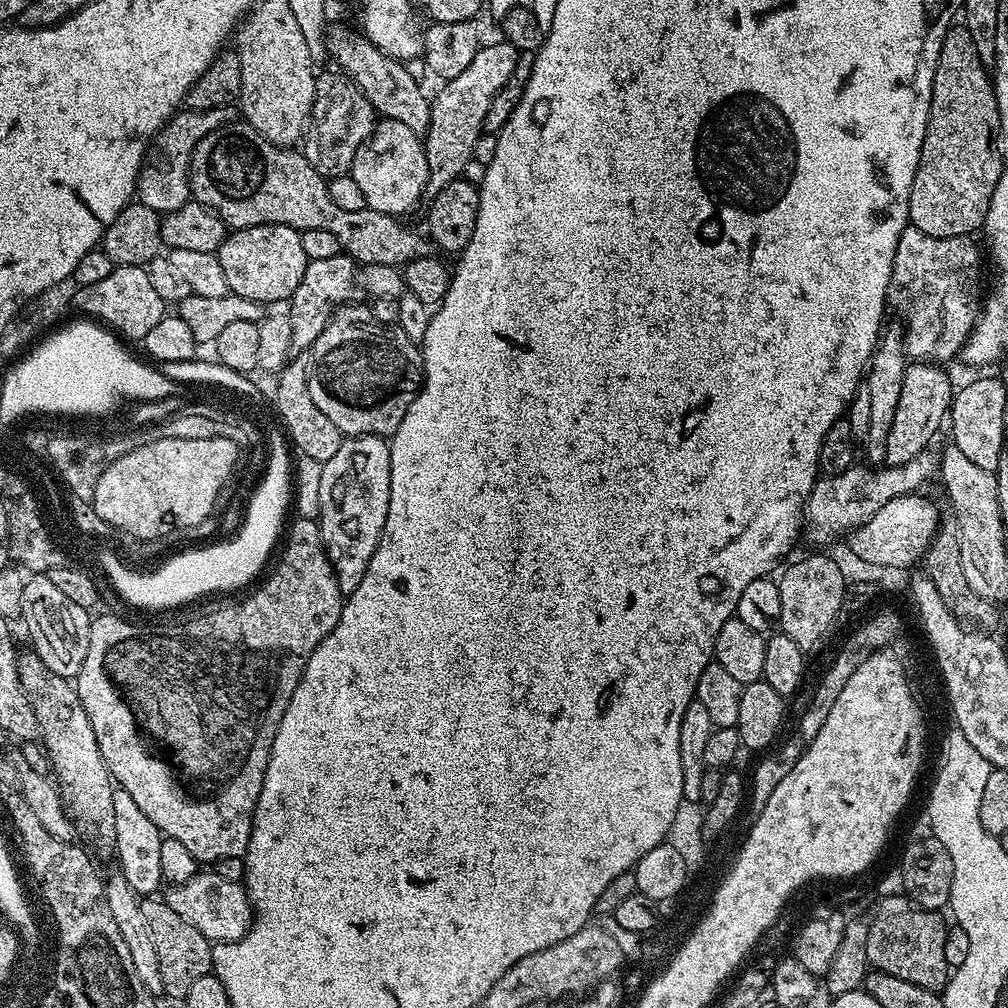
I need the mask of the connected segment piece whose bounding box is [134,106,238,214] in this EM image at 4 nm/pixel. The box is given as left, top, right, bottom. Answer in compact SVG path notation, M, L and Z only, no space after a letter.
M232 106L205 112L177 111L152 139L146 153L146 162L140 168L140 176L136 179L135 199L161 214L173 212L178 210L178 206L189 203L192 184L188 181L188 167L192 161L194 146L198 146L198 142L202 142L206 134L233 123L237 116L237 109Z

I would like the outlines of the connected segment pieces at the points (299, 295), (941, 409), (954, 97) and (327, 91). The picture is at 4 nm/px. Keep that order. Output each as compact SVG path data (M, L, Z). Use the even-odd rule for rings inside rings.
M347 254L334 258L318 258L308 262L294 297L296 312L294 311L295 328L291 349L293 353L308 352L312 343L318 338L318 334L326 330L326 322L330 322L332 313L355 297L352 295L358 292L357 271L356 261Z
M912 362L909 363L906 374L902 378L902 399L898 401L898 411L894 414L894 426L890 426L890 438L886 438L886 454L884 464L887 466L903 466L910 462L910 458L918 458L931 444L940 428L940 423L945 423L952 407L954 387L952 380L943 372L941 365L936 362Z
M963 26L949 27L934 70L926 138L922 142L922 154L910 190L908 218L911 227L934 238L972 236L975 228L985 227L984 219L994 186L998 186L998 178L1004 171L1006 162L1000 153L1000 115L992 76L978 54L978 46L974 46L974 38L970 38L970 30Z
M321 71L316 78L312 112L308 115L308 127L302 137L304 157L325 178L343 176L354 162L354 154L370 138L378 115L362 90L344 72Z

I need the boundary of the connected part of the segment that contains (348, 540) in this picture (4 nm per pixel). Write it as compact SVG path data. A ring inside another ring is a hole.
M349 436L341 439L338 454L323 461L320 499L320 537L336 572L340 591L358 590L370 558L386 526L390 506L390 450L383 436Z

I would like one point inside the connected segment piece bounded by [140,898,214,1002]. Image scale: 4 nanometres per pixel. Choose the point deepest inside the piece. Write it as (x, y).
(184, 955)

